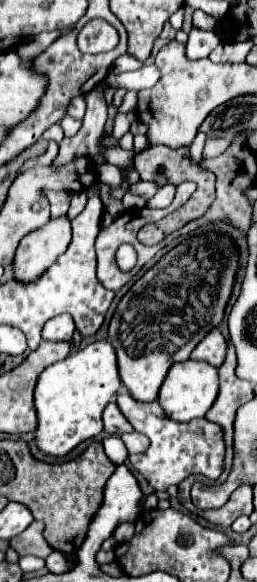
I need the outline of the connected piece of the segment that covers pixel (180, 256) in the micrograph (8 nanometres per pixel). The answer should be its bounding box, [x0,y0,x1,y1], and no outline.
[109,231,241,401]

